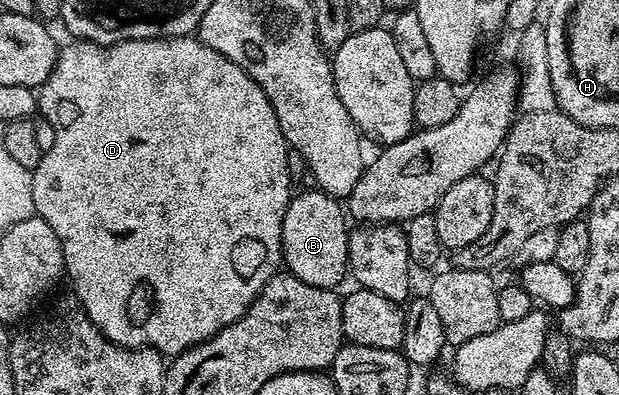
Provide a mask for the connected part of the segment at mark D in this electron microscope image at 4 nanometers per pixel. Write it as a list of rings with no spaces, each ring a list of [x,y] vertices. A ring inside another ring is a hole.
[[[196,36],[187,37],[156,37],[155,39],[135,39],[134,41],[120,41],[114,45],[96,45],[90,41],[79,41],[76,39],[68,42],[70,45],[60,50],[57,54],[57,62],[51,71],[51,75],[39,87],[39,113],[49,120],[49,125],[53,128],[53,146],[46,148],[41,155],[41,162],[37,169],[32,170],[33,174],[33,208],[36,216],[42,217],[47,223],[47,227],[51,227],[51,231],[55,231],[55,235],[61,244],[63,251],[63,259],[65,260],[64,276],[69,277],[69,281],[73,284],[72,292],[75,294],[77,301],[80,303],[85,314],[91,319],[91,323],[95,323],[95,327],[109,340],[114,341],[116,345],[121,345],[125,349],[140,349],[148,347],[157,350],[158,353],[166,358],[172,359],[178,353],[187,351],[192,345],[198,345],[200,341],[205,341],[209,337],[214,337],[216,333],[223,327],[227,327],[231,323],[235,323],[248,310],[249,305],[261,294],[261,289],[272,278],[273,274],[278,272],[279,266],[282,264],[281,256],[281,232],[283,231],[283,215],[289,206],[291,196],[291,182],[289,180],[289,168],[287,167],[287,159],[291,152],[283,131],[279,127],[279,119],[275,119],[275,111],[271,107],[271,103],[267,99],[267,95],[259,87],[259,83],[255,83],[255,79],[251,79],[251,75],[247,75],[247,71],[243,71],[243,67],[239,67],[235,63],[231,63],[231,59],[227,59],[223,55],[219,55],[219,51],[215,51],[211,47],[204,45]]]

